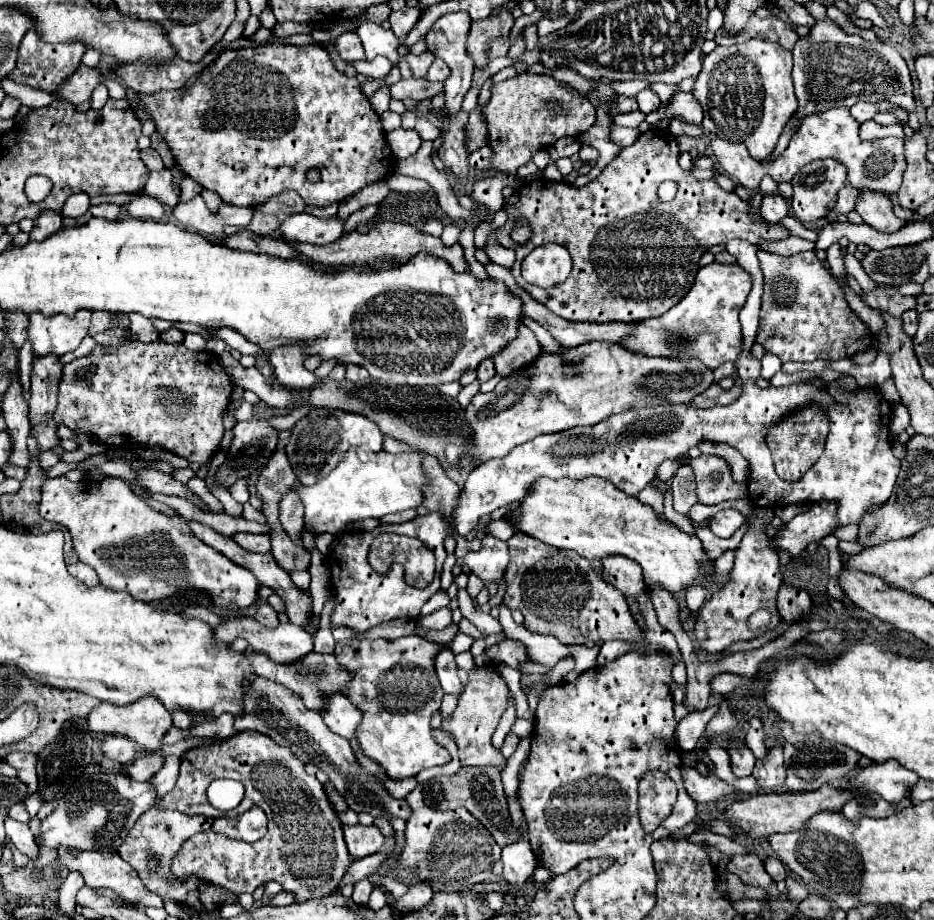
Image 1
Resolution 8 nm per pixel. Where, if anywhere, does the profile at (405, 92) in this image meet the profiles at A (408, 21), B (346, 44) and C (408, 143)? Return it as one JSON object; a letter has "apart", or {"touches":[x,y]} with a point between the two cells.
{"A":"apart","B":"apart","C":"apart"}

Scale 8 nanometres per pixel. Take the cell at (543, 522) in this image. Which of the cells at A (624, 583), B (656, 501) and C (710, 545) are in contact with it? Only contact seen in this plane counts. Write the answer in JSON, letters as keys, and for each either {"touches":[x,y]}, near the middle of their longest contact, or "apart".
{"A":{"touches":[632,560]},"B":{"touches":[649,506]},"C":{"touches":[702,549]}}

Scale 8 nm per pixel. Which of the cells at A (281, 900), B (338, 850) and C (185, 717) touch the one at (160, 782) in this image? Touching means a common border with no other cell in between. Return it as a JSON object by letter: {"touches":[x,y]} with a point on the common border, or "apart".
{"A":"apart","B":{"touches":[175,782]},"C":"apart"}

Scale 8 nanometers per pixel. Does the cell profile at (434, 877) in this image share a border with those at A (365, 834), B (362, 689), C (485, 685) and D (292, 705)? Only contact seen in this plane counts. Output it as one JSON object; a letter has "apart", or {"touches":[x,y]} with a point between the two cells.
{"A":"apart","B":{"touches":[444,747]},"C":{"touches":[458,751]},"D":{"touches":[409,807]}}

